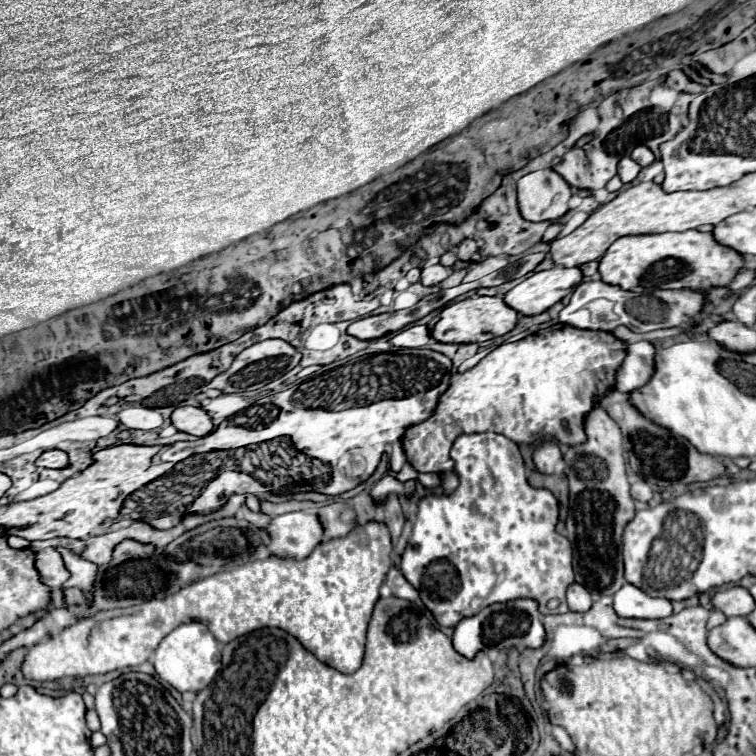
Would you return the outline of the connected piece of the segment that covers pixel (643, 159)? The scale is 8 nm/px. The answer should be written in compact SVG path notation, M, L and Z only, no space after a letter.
M643 145L635 147L635 149L633 149L633 153L631 153L631 157L633 157L641 167L647 167L647 165L651 165L651 163L655 161L653 151L651 151L649 147L643 147Z

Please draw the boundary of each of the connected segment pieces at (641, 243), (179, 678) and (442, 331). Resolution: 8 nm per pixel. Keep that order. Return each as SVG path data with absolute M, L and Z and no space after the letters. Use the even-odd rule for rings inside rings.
M695 229L683 233L663 233L663 235L627 235L617 239L603 259L599 261L599 275L605 283L617 285L625 291L649 293L653 289L707 289L717 285L727 285L733 281L737 271L743 267L743 257L731 247L719 245L711 233L699 233Z
M183 623L159 643L153 653L153 665L157 675L169 685L173 685L179 693L199 693L203 687L207 687L207 683L211 683L211 679L221 667L221 643L203 623Z
M469 297L447 305L439 313L439 321L431 329L431 337L441 343L483 343L509 333L517 323L517 313L505 305L503 297Z

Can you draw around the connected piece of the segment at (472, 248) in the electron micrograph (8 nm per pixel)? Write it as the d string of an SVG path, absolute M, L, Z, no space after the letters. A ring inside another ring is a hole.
M465 239L457 249L455 249L457 257L461 261L471 261L471 257L477 253L477 243L473 239Z

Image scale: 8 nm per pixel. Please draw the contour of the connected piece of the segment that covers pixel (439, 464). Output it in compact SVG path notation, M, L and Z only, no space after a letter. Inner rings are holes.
M563 323L539 329L537 333L531 333L521 341L503 343L495 347L487 357L483 357L473 369L465 373L455 373L451 377L451 385L441 395L433 417L405 431L401 439L405 455L419 473L445 473L453 469L453 461L449 457L451 443L465 433L493 431L509 437L517 445L533 443L533 437L553 439L571 447L581 445L587 441L585 417L597 403L601 403L605 395L609 395L615 389L615 375L625 355L627 343L617 339L613 333L583 331Z

